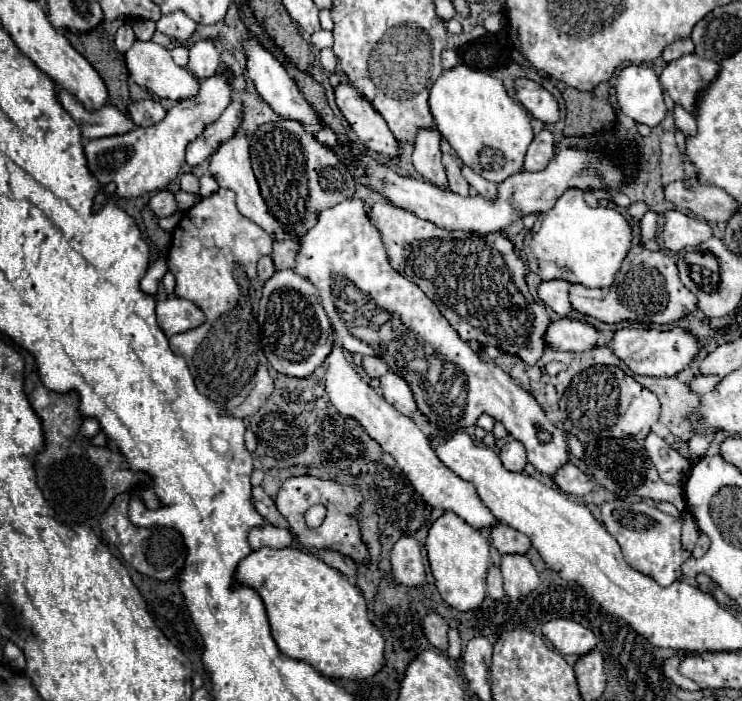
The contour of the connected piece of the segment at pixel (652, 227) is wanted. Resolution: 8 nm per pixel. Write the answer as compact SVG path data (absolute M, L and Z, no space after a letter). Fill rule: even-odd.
M648 209L646 211L646 215L642 217L642 221L640 221L640 233L642 233L642 243L646 243L648 239L652 239L654 235L656 235L656 231L658 231L658 213L656 211L652 211L652 209Z

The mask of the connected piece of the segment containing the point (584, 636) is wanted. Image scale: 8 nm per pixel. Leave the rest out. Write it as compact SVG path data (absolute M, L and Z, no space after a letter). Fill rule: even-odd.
M552 619L544 623L542 635L548 643L554 645L562 655L584 655L596 647L596 637L590 629L582 627L570 619Z

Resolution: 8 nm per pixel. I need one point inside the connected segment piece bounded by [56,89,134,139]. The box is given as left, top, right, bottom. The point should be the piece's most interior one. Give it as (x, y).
(108, 121)

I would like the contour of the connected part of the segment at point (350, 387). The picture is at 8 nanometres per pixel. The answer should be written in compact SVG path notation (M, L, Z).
M338 339L334 341L334 347L330 355L322 363L326 367L324 375L324 387L330 403L338 409L340 415L352 417L362 425L362 429L388 453L394 457L398 467L402 469L402 475L414 485L414 489L424 497L424 501L432 507L454 511L462 521L472 525L474 529L490 529L498 525L500 521L492 515L492 511L482 503L482 499L476 493L476 487L464 479L460 479L456 473L452 473L444 463L434 455L434 449L428 443L428 437L418 429L418 425L396 411L376 389L366 385L366 381L360 377L356 367L348 363L342 345Z

